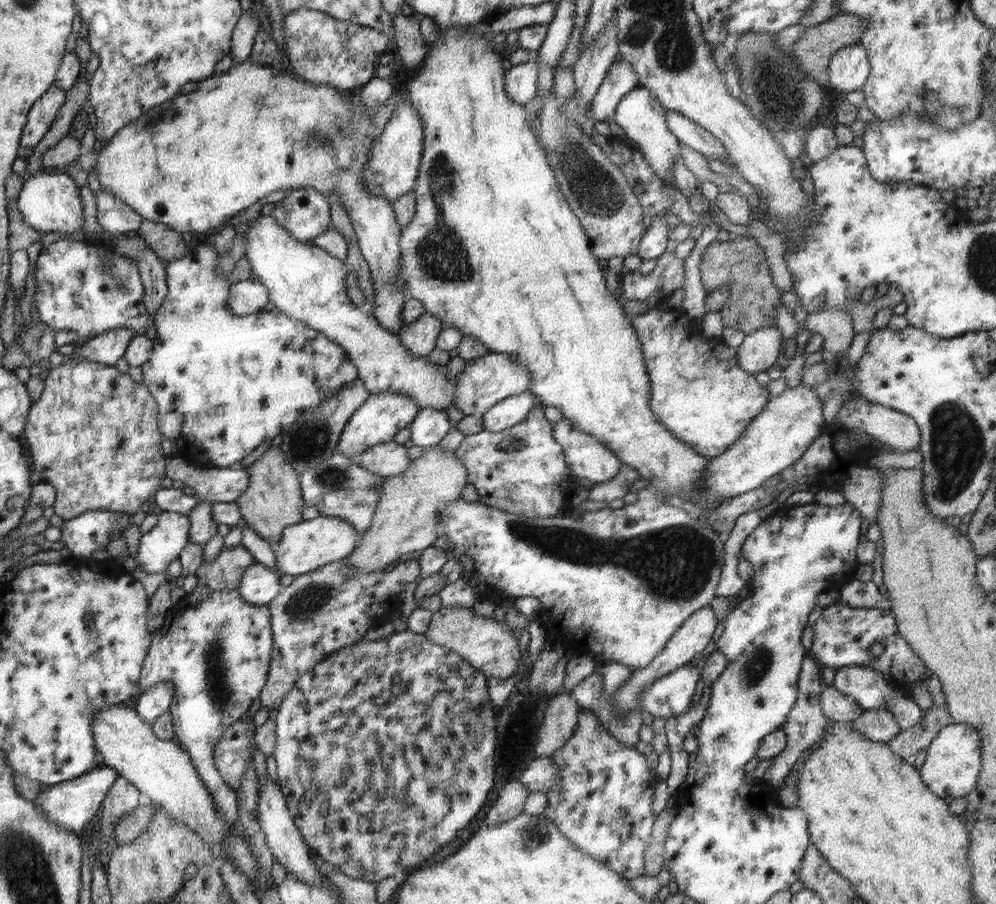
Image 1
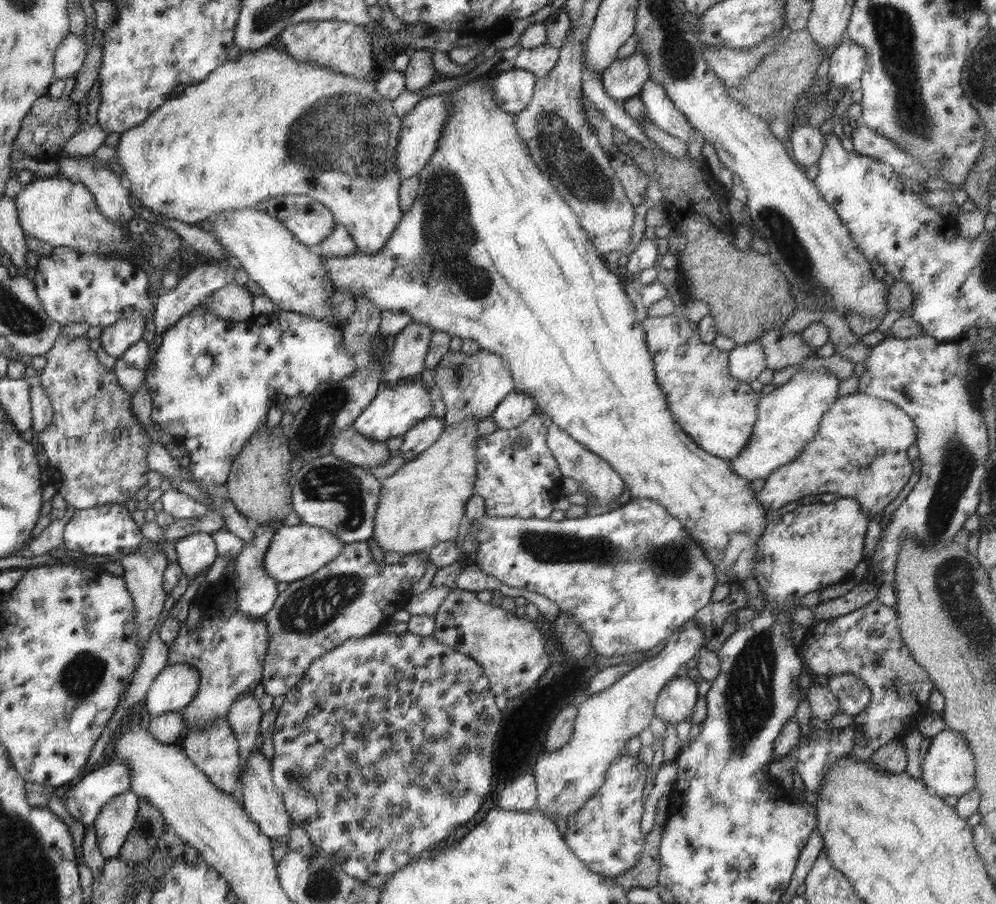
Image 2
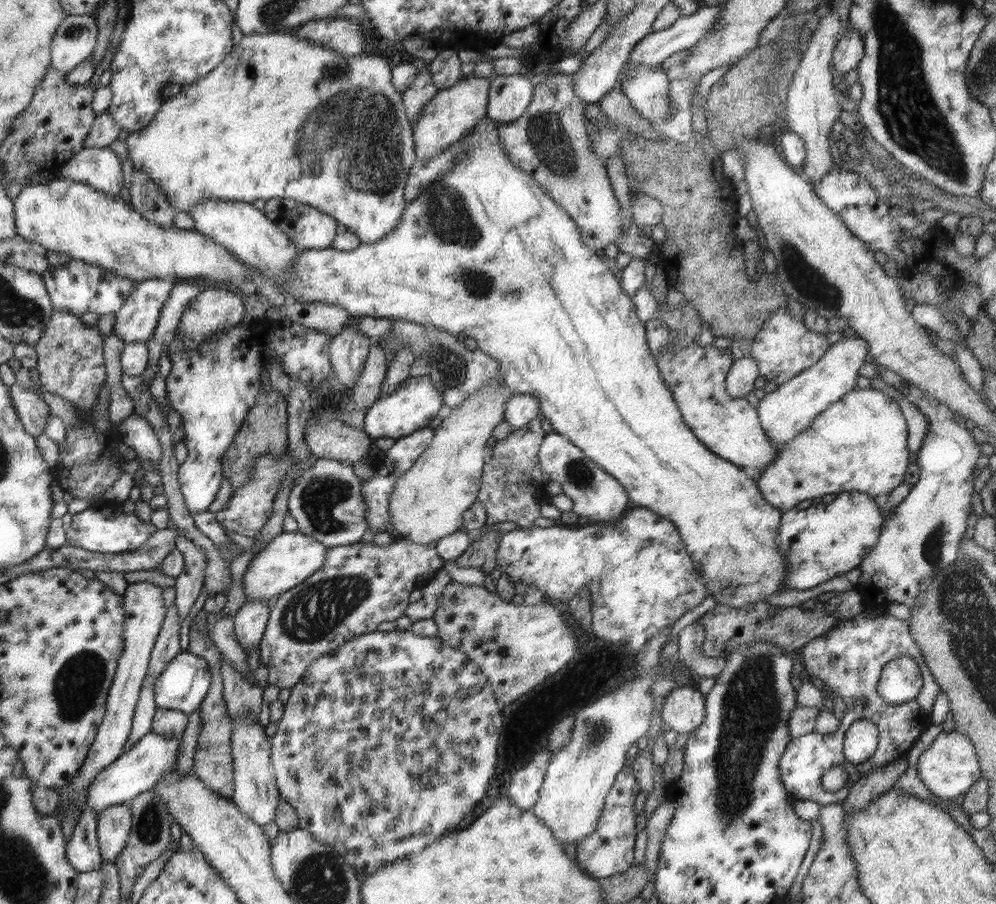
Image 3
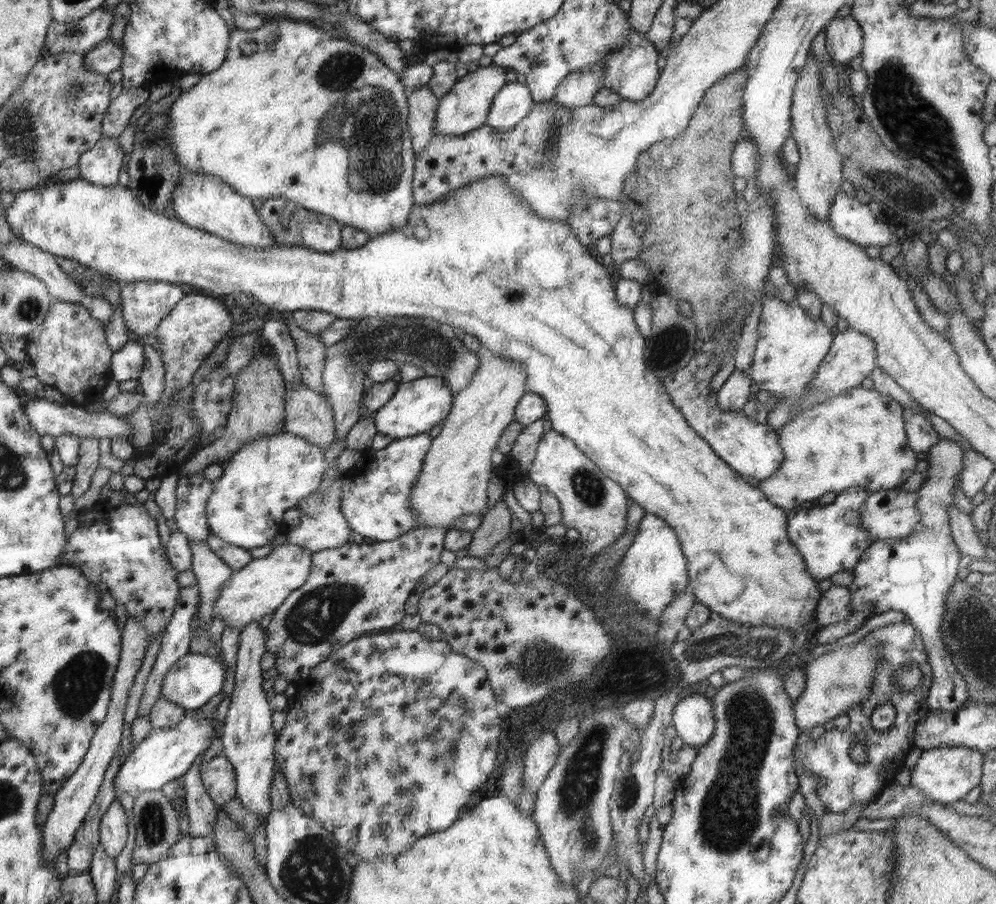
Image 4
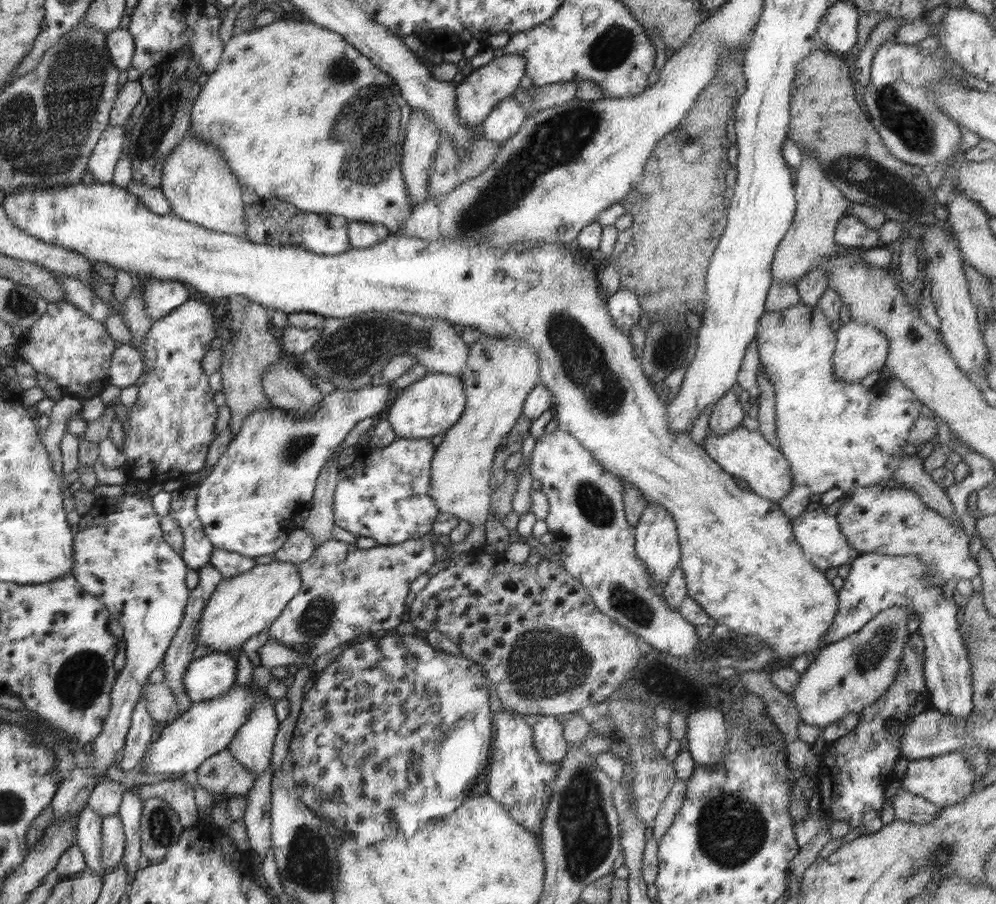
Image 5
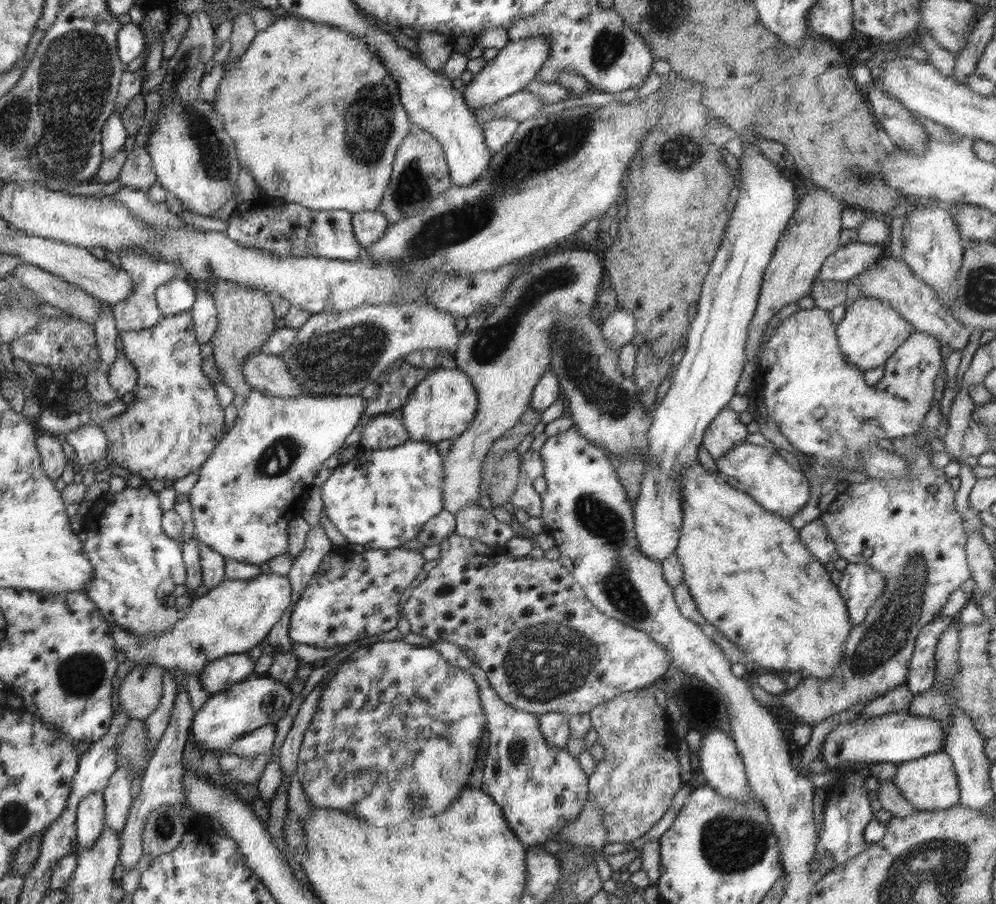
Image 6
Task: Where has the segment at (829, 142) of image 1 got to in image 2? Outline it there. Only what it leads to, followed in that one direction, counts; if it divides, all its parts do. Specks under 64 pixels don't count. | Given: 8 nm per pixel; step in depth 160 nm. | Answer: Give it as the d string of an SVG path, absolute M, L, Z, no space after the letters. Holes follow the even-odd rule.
M792 123L789 131L792 158L805 169L816 164L825 145L825 134L812 125L801 126Z

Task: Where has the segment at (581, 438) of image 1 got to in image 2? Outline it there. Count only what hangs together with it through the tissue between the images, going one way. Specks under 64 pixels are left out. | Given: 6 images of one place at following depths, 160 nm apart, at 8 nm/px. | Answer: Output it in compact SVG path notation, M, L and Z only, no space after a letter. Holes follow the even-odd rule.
M547 422L547 445L559 464L562 478L574 478L586 490L584 494L587 500L589 498L588 492L590 492L592 498L598 499L599 505L605 505L611 503L624 490L623 478L608 464L608 461L574 440L554 422Z

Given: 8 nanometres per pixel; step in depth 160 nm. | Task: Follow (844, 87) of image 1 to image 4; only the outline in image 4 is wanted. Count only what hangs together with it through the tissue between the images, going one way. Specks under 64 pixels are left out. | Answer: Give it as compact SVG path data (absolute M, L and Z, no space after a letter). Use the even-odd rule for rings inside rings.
M851 15L834 19L826 27L827 56L832 63L848 64L861 54L863 36L861 26Z

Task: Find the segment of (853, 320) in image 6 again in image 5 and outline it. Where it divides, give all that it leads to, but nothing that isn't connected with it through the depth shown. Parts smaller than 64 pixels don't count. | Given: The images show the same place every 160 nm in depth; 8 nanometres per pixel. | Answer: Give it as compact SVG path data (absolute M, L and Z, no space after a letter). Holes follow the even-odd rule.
M849 321L841 325L836 331L835 341L835 350L830 365L838 381L842 381L842 383L861 383L868 374L886 369L885 362L888 356L889 342L872 325Z

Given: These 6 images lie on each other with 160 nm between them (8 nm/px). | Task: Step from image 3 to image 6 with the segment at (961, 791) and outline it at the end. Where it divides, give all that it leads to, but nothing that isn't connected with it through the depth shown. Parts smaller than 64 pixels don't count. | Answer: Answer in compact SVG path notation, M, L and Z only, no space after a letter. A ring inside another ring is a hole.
M943 751L898 765L891 782L918 811L941 811L960 803L956 771L950 756Z

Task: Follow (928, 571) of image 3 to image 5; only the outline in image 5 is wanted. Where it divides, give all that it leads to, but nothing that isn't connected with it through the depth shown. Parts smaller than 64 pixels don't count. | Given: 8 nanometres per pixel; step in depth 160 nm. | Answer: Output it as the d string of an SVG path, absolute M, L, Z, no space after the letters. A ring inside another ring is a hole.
M862 553L849 565L850 572L837 591L838 608L833 623L823 640L827 644L838 642L860 631L877 614L893 606L906 608L909 615L917 614L912 629L920 633L924 643L922 670L931 708L967 725L975 710L972 673L965 641L958 628L959 608L954 599L944 597L942 585L929 583L927 564L916 555Z

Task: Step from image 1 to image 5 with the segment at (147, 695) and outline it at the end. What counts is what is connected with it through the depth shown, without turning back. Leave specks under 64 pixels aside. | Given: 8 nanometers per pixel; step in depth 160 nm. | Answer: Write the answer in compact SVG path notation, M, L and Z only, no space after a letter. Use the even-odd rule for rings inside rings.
M208 652L200 658L193 658L182 675L183 687L191 701L202 702L224 696L234 685L236 661L228 653Z

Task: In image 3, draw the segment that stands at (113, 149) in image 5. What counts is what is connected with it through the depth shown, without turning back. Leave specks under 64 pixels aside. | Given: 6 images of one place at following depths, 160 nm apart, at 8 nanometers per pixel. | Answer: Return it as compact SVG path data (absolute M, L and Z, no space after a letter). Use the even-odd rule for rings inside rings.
M86 146L80 149L80 152L75 154L66 165L59 167L59 174L63 176L61 178L70 178L74 182L87 183L94 190L103 191L104 194L110 194L114 198L122 196L120 192L125 185L120 158L110 147L88 148Z

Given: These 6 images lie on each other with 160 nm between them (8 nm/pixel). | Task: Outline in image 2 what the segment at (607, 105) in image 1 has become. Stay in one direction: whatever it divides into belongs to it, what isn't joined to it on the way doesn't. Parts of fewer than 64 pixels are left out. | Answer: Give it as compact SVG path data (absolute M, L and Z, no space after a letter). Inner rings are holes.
M636 50L628 57L616 59L601 72L600 78L608 96L623 102L638 95L649 76L647 56Z

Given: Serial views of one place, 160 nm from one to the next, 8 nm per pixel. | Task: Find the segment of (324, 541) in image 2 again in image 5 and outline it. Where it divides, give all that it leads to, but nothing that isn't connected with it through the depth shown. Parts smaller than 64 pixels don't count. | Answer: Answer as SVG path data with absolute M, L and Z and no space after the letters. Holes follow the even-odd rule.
M279 560L257 564L244 574L223 578L202 611L195 643L197 646L208 646L218 653L226 653L229 649L242 650L241 646L248 638L260 634L262 630L270 630L302 586L299 567Z

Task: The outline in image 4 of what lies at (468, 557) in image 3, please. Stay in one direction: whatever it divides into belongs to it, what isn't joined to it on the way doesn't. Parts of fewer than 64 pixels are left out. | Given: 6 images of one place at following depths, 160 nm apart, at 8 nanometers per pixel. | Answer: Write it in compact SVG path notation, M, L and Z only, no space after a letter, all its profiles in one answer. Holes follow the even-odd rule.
M503 499L494 508L488 509L479 528L473 531L471 543L467 546L468 556L484 560L500 542L511 533L512 512Z

